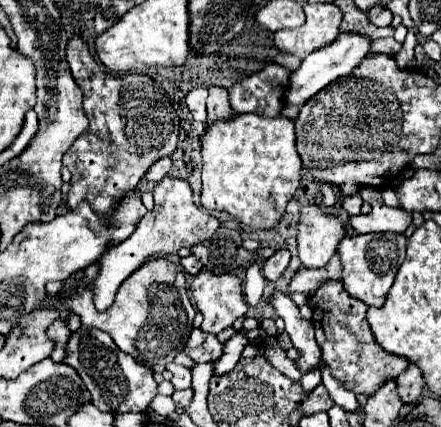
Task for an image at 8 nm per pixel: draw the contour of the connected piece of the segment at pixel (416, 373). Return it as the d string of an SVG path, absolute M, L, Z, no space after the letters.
M409 365L401 377L397 377L397 393L403 403L413 405L419 401L421 391L425 387L425 381L421 377L421 371L415 365Z

